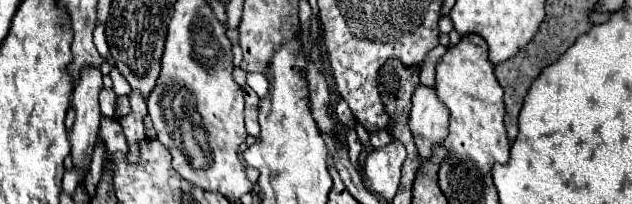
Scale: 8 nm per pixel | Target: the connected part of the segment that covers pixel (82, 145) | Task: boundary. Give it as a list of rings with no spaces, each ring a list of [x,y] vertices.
[[[84,70],[84,78],[80,78],[80,86],[76,86],[72,94],[72,106],[76,108],[76,122],[68,136],[72,146],[70,152],[72,164],[78,172],[88,170],[98,140],[98,128],[100,128],[98,92],[100,90],[102,90],[100,70]]]

